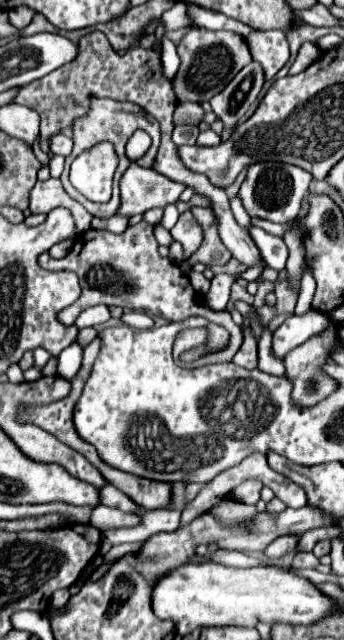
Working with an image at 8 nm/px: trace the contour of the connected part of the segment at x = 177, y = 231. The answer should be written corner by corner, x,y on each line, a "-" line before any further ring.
185,210
175,228
171,228
171,236
183,246
183,262
187,262
191,258
193,252
197,252
201,240
203,240
203,234
201,234
201,228
197,224
197,220
191,216
191,210

